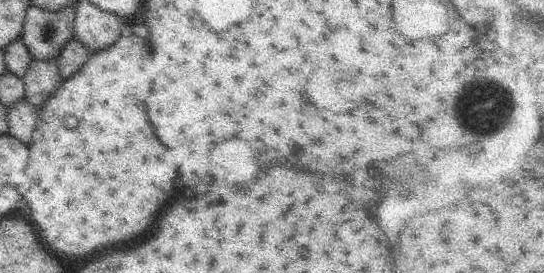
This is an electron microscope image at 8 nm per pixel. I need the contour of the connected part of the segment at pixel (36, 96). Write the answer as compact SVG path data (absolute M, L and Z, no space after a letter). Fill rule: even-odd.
M33 59L22 81L25 99L40 109L54 95L54 91L60 87L64 79L58 69L57 59Z

